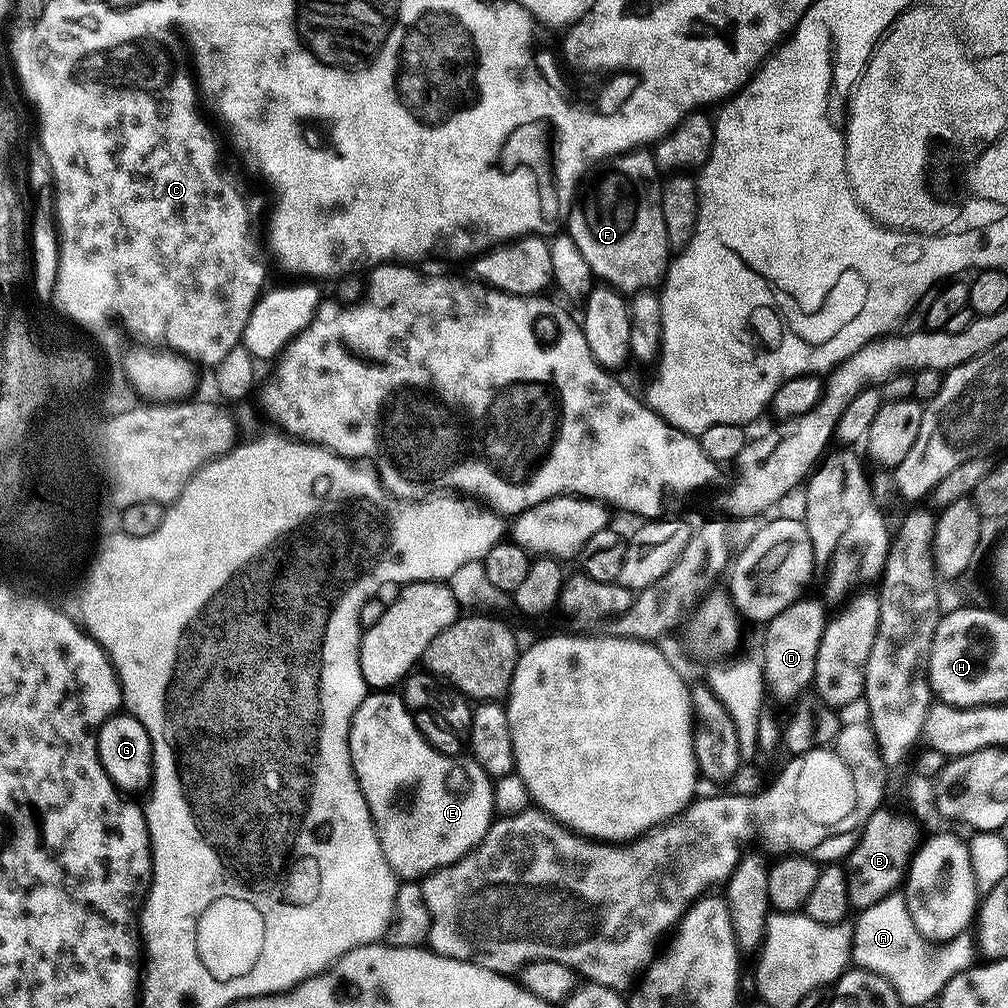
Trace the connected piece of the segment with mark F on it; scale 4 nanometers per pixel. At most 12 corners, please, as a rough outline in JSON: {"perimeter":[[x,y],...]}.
{"perimeter":[[633,150],[593,167],[566,234],[621,294],[668,271],[662,172]]}

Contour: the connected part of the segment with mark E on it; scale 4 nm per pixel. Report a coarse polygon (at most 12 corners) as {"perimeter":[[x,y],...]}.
{"perimeter":[[392,690],[346,734],[386,862],[420,882],[494,819],[494,780]]}

